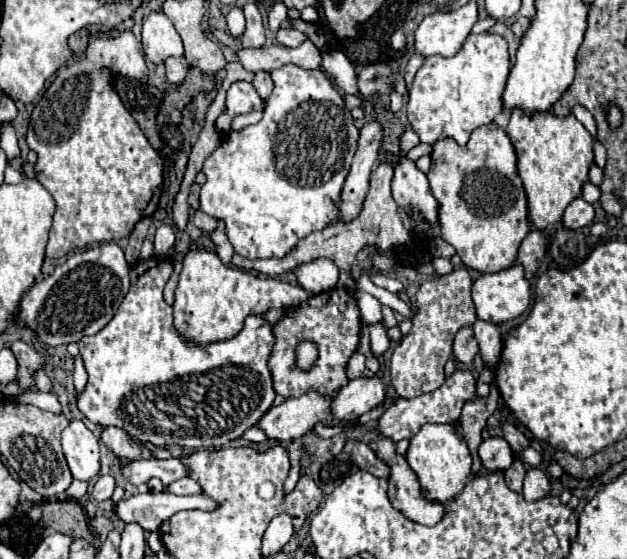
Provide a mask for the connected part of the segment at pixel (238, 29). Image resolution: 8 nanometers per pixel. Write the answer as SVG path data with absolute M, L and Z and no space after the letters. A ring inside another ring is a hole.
M233 5L233 7L229 7L229 13L225 15L225 19L227 19L227 25L229 25L231 35L239 37L239 35L243 33L243 29L245 29L245 17L243 17L243 11L237 9L237 7Z

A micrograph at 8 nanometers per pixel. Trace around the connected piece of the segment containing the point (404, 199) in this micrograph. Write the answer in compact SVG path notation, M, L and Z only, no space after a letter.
M405 153L399 155L399 161L395 165L391 189L395 201L405 207L413 219L425 217L437 225L437 201L429 191L427 177Z

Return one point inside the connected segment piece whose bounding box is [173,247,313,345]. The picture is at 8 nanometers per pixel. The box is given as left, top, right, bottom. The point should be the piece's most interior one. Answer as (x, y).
(212, 300)

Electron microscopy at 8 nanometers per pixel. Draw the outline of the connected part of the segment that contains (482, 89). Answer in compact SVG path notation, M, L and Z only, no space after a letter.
M493 33L469 35L461 51L453 57L425 57L425 63L411 83L407 103L407 119L419 133L421 143L433 145L435 141L451 137L463 147L477 127L491 123L503 109L501 95L509 67L507 41Z

